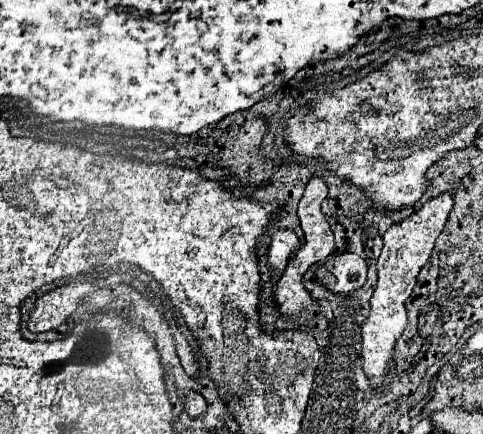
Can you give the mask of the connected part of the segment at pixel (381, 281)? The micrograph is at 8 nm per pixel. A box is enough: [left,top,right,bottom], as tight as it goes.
[361,193,453,389]

